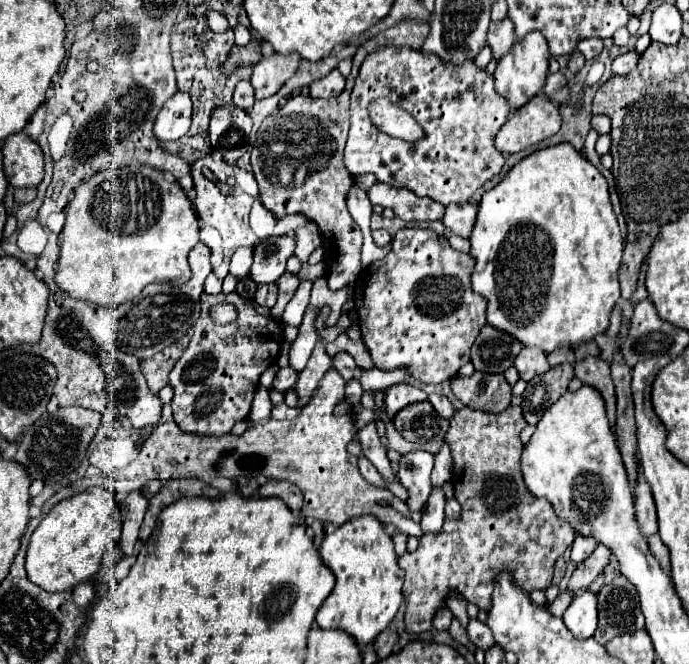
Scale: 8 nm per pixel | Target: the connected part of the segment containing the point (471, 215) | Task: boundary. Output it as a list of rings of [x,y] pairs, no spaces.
[[[465,202],[465,204],[449,204],[443,216],[443,224],[447,230],[461,238],[469,238],[473,226],[475,226],[475,214],[477,204]]]

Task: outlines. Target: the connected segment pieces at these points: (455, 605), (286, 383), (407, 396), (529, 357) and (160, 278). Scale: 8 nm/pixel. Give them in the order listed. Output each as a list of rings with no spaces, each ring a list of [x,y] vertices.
[[[457,592],[449,594],[449,596],[445,598],[445,606],[453,612],[453,616],[455,616],[463,626],[467,626],[467,620],[469,620],[469,616],[467,616],[467,600],[465,600],[461,594],[457,594]]]
[[[285,366],[285,368],[281,368],[281,370],[277,372],[275,382],[273,382],[273,388],[275,388],[275,390],[281,390],[281,392],[287,392],[289,388],[295,386],[297,378],[299,378],[299,372],[295,372],[291,366]]]
[[[393,384],[393,386],[385,388],[383,394],[385,394],[385,410],[387,410],[389,418],[393,418],[401,408],[429,398],[421,388],[415,388],[411,384]]]
[[[523,348],[519,352],[519,356],[515,358],[515,368],[519,370],[521,380],[529,382],[539,374],[545,374],[551,366],[547,360],[547,354],[543,350],[537,348]]]
[[[149,166],[139,168],[107,168],[83,182],[65,208],[67,220],[61,230],[61,256],[57,270],[57,286],[73,298],[95,306],[115,308],[139,296],[151,282],[183,284],[191,276],[187,254],[199,242],[199,224],[191,200],[177,182],[167,182]]]

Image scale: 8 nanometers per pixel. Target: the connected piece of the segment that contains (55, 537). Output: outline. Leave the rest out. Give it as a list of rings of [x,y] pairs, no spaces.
[[[89,488],[85,492],[79,492],[55,504],[33,532],[25,562],[27,576],[49,592],[71,590],[97,574],[105,550],[117,544],[119,536],[121,518],[115,493],[107,488]]]

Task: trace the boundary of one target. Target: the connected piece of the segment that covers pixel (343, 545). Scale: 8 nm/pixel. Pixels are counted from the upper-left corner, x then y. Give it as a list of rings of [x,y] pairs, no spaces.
[[[357,516],[327,534],[319,554],[333,570],[337,584],[317,612],[317,626],[345,630],[359,646],[367,646],[391,624],[403,602],[403,576],[391,536],[375,516]]]

